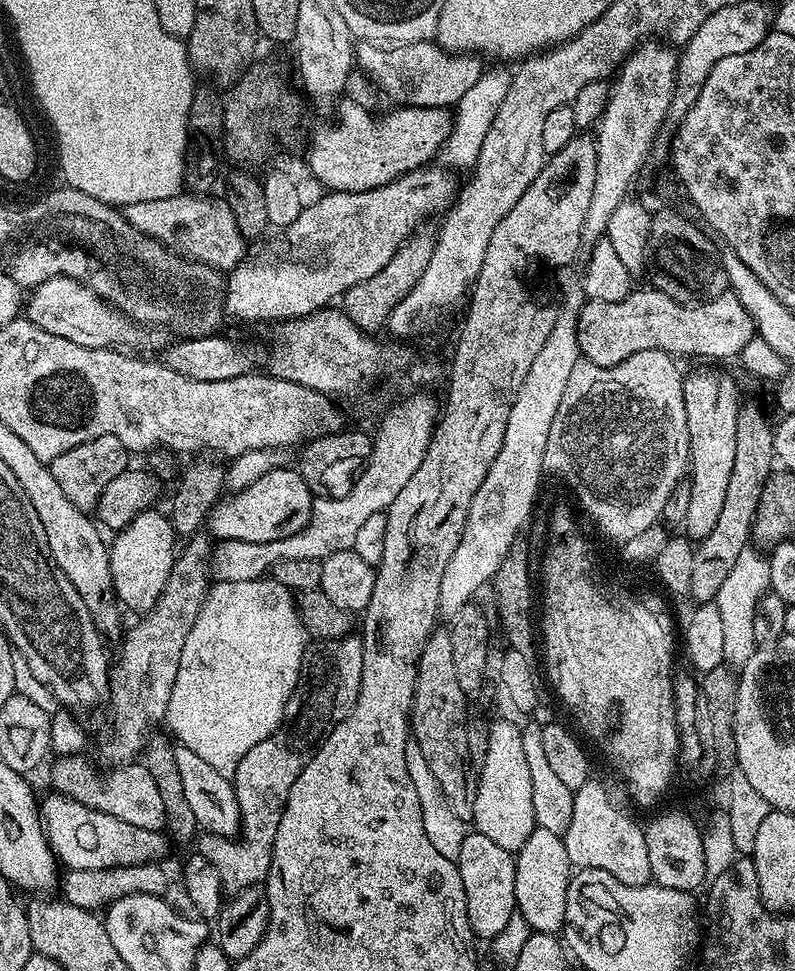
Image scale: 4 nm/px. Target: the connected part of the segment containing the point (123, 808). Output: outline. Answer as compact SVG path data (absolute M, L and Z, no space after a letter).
M84 754L60 756L53 759L52 784L57 793L69 796L72 800L82 802L94 810L102 810L106 814L114 814L114 818L122 818L122 822L130 822L130 826L139 828L164 828L164 811L162 797L158 794L158 785L150 778L150 770L142 762L133 762L113 767L112 772L100 776L100 772L87 760Z

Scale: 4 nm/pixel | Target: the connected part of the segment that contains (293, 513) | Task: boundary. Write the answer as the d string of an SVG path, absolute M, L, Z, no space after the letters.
M295 467L272 468L256 482L250 482L250 486L241 492L233 493L230 499L226 498L214 506L208 513L206 528L213 537L216 535L217 541L274 542L290 538L290 534L296 534L308 525L312 517L313 499L312 492Z

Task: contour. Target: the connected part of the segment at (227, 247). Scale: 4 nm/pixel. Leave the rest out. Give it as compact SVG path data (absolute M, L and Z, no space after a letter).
M181 194L158 198L158 202L125 204L122 211L130 226L137 228L143 236L158 240L169 249L177 248L182 255L200 264L231 270L245 263L246 238L240 233L231 203L227 199L212 201L212 198L208 194Z

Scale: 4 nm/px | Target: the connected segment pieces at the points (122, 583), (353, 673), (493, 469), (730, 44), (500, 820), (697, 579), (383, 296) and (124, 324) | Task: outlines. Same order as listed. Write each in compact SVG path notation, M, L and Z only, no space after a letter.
M151 508L140 515L136 515L131 522L121 529L109 545L111 558L112 587L117 601L128 611L134 610L136 614L143 614L152 609L162 590L165 589L166 580L176 557L174 544L177 540L171 519Z
M356 634L339 636L333 640L317 639L315 642L309 643L304 650L304 667L300 670L296 689L292 691L292 696L286 702L283 725L277 728L274 734L270 734L262 742L258 742L258 746L254 746L254 750L250 750L250 754L246 754L246 758L242 758L242 762L238 762L236 767L234 783L240 811L238 838L204 832L195 841L195 851L199 855L205 856L220 871L222 882L229 893L235 894L242 891L243 888L254 888L267 881L272 861L274 834L278 834L278 822L282 822L282 810L286 806L290 786L294 786L298 774L302 774L302 770L310 762L310 758L319 748L325 735L331 732L334 726L342 723L350 714L352 707L356 705L362 678L363 645L363 639Z
M576 270L559 273L558 292L562 299L559 301L560 313L554 322L554 330L550 330L550 338L546 338L542 350L538 350L538 358L530 362L530 371L522 381L518 398L514 398L514 406L510 406L510 418L506 418L506 438L502 438L502 450L498 450L498 458L490 462L490 470L486 470L486 478L482 478L482 486L478 486L478 494L474 494L474 502L470 502L468 507L462 538L458 546L454 546L454 554L450 554L450 562L446 562L442 590L438 590L441 617L458 616L468 601L475 597L475 592L487 580L489 583L495 577L502 558L510 546L517 543L519 536L516 535L536 504L540 476L545 475L546 438L550 438L554 414L558 414L558 406L562 406L562 394L566 394L570 370L574 370L574 366L582 359L576 327L586 303L584 278L579 271L572 271Z
M734 2L706 18L688 43L679 49L676 72L676 91L672 100L671 119L679 122L691 110L706 78L710 78L710 70L722 62L722 58L730 58L730 54L746 54L746 50L754 50L758 42L767 38L774 24L774 12L764 4L740 4Z
M508 720L491 721L486 752L478 764L474 814L471 823L475 831L486 834L486 838L491 838L496 845L502 846L502 850L513 854L520 851L526 838L537 828L534 818L534 789L530 786L530 765L526 763L526 749L522 746L521 725L511 724Z
M741 403L738 427L734 429L734 467L730 473L722 514L714 530L710 530L710 534L706 534L706 538L695 545L694 574L690 576L690 596L694 598L693 601L715 601L722 582L726 582L726 574L730 574L730 570L734 570L734 562L738 562L738 554L749 547L753 539L752 522L758 510L758 502L768 477L774 471L772 447L775 437L773 421L768 421L767 414L756 404Z
M420 235L409 236L408 241L396 251L396 256L390 258L390 262L386 262L386 266L382 266L382 270L378 270L374 278L366 278L366 282L358 282L344 292L342 311L364 332L376 334L379 328L383 329L394 306L398 306L398 302L406 298L406 294L410 294L410 290L414 290L414 286L422 278L422 270L426 270L426 262L430 262L434 240L431 235Z
M65 276L50 278L31 289L26 300L26 318L34 326L46 330L46 334L58 334L58 338L78 342L78 346L136 350L132 348L144 340L144 328L132 316L122 314L113 304L106 303L87 284Z

